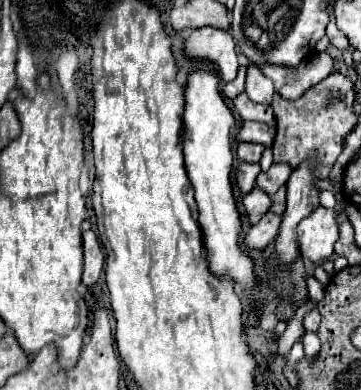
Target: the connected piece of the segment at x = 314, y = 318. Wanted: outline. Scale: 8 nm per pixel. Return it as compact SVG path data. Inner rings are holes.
M314 308L307 316L305 316L303 324L307 330L317 332L321 322L321 315L317 308Z

